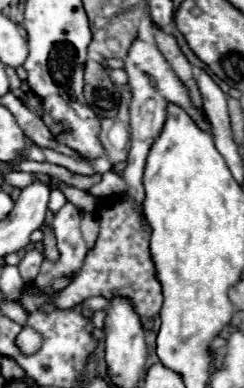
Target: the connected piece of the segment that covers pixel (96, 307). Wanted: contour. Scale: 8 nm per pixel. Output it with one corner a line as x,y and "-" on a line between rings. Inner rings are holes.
104,297
88,298
81,304
81,309
88,309
92,312
104,310
109,305
109,300

